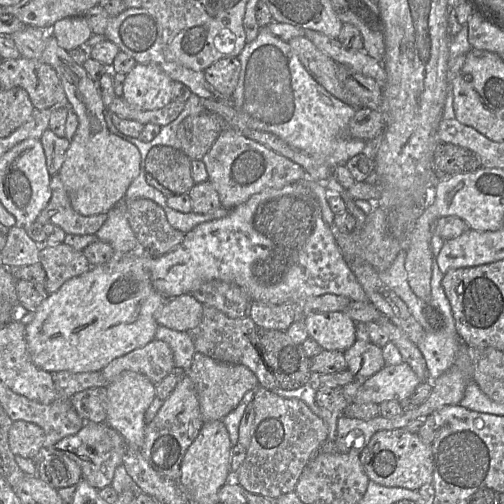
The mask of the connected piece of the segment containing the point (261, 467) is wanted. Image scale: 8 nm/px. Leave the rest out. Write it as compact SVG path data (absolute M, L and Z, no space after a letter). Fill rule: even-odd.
M259 387L252 403L255 418L251 442L238 471L233 474L229 472L229 481L238 483L250 493L277 499L295 491L304 468L327 441L328 428L303 401L283 398L263 387Z

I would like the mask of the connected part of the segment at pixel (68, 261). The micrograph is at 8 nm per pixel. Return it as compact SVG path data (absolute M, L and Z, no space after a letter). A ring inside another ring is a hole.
M64 243L40 245L39 262L46 272L45 289L49 294L57 292L67 280L80 276L91 268L83 251Z

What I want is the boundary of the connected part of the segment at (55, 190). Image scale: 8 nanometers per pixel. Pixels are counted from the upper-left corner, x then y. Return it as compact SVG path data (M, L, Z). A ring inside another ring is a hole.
M59 173L51 176L52 196L47 206L37 217L37 222L61 227L67 234L95 234L105 223L108 213L83 216L76 212Z

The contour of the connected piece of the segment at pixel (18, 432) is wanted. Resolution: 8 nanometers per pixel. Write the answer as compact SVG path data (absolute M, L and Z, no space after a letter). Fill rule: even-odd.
M13 421L8 433L8 442L15 456L33 459L44 445L44 431L31 422Z

